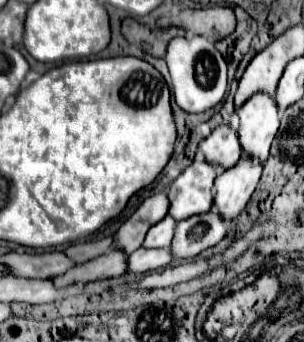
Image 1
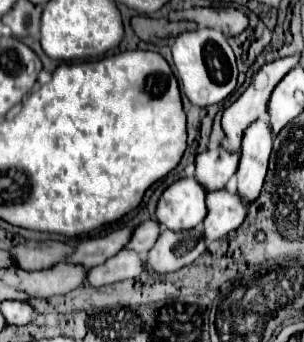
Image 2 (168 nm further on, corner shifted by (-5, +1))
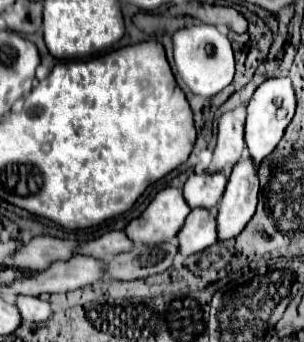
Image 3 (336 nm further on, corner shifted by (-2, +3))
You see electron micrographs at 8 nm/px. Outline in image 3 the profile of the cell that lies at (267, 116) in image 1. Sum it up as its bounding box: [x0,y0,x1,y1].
[217,156,259,240]

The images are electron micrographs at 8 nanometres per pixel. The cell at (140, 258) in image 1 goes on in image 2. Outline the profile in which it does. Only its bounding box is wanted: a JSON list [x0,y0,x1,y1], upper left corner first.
[88,250,146,286]

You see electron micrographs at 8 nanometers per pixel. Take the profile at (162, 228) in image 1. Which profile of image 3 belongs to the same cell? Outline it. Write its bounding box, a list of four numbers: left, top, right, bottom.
[75,230,133,260]

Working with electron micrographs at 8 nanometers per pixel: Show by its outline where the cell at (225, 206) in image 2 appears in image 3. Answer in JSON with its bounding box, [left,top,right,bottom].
[179,210,217,256]

